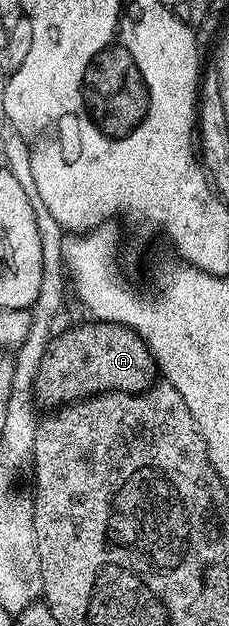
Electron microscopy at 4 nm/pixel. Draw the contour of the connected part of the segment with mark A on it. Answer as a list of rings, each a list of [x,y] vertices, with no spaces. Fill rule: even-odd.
[[[86,322],[80,327],[72,325],[62,331],[41,357],[33,384],[35,402],[40,408],[58,409],[107,391],[138,395],[156,382],[155,358],[136,331],[124,323]]]

